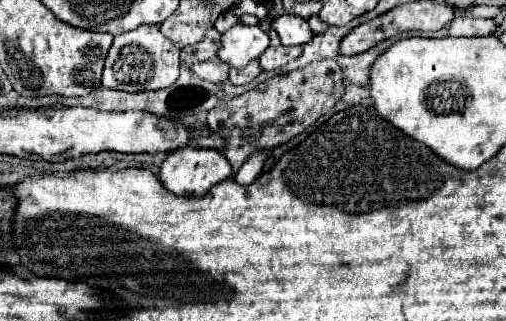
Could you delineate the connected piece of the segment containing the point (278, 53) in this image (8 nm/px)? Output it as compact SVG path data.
M269 30L269 38L271 38L271 46L259 56L259 64L261 64L263 70L281 68L281 66L289 64L291 60L295 60L295 58L301 54L301 48L299 48L299 46L295 46L295 48L283 46L283 44L279 42L275 30Z

